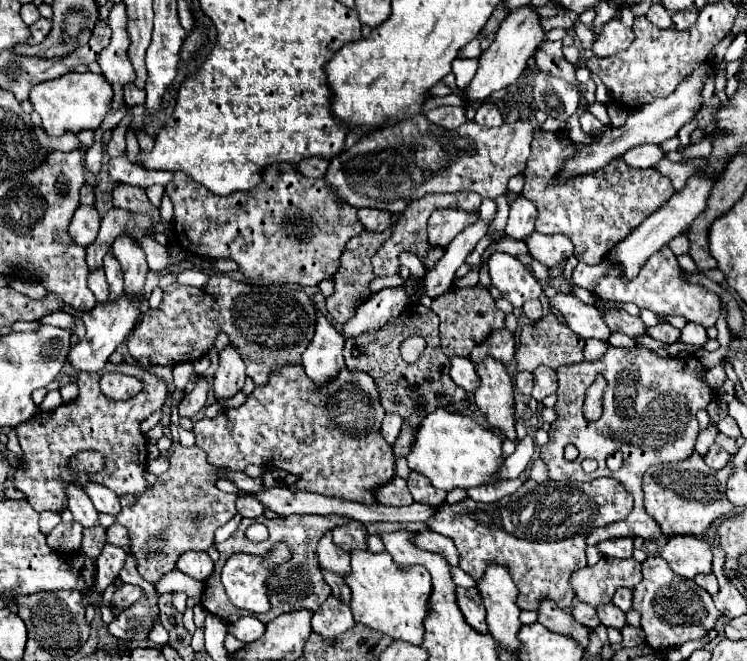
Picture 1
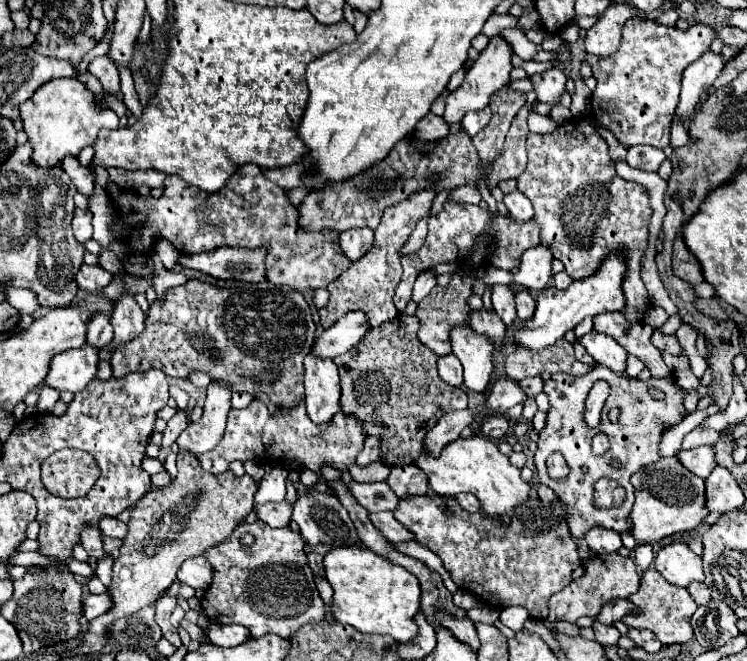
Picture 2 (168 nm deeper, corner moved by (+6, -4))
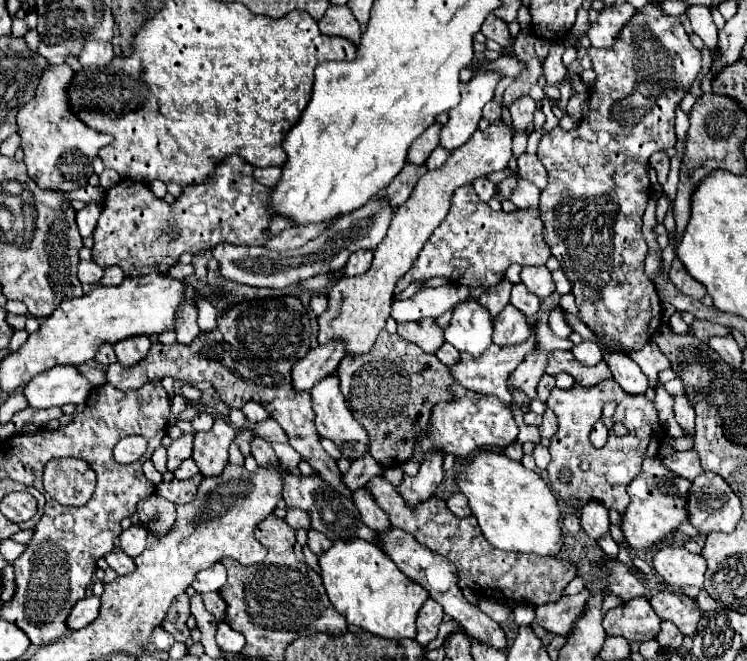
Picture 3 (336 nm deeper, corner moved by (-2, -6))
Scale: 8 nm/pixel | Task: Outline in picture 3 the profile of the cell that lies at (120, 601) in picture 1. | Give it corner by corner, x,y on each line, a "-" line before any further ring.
89,595
89,597
81,599
71,609
71,615
67,617
67,627
71,627
71,631
83,629
85,625
89,625
99,615
99,607
101,607
101,601
95,595

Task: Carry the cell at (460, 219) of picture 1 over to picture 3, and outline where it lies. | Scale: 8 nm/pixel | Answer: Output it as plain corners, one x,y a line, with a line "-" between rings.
463,185
455,189
447,217
423,245
411,269
399,279
395,293
405,291
413,281
425,281
431,277
443,277
449,279
449,283
459,283
469,289
489,289
503,279
509,265
545,265
549,257
551,251
543,241
543,221
537,207
517,209
513,213
493,211
475,195
473,185

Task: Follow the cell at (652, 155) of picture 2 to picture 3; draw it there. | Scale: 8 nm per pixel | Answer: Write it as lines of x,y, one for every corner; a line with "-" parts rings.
655,153
655,155
651,157
651,167
655,169
659,183
665,185
667,173
669,173
669,157
667,157
665,153

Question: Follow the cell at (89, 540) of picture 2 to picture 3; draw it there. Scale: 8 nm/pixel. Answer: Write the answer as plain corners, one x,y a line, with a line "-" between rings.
111,551
111,553
107,553
107,555
105,555
105,561
109,563
111,569
117,571
117,575
127,575
127,573
135,571
133,559
131,559
129,555
125,555
123,551
117,551
117,553

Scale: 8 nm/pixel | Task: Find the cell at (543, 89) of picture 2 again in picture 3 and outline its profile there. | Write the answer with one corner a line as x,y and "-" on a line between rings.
553,43
549,49
549,55
543,61
543,75
547,79
547,85
557,85
563,79
563,75
567,73
567,67
561,61
563,49
565,49
563,43

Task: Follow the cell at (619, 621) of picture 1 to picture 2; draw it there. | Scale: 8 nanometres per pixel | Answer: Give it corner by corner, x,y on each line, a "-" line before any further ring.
593,621
593,629
595,641
601,645
617,645
617,639
621,637
621,633
613,625
599,625
599,621

